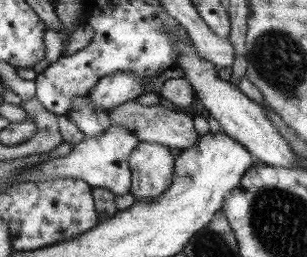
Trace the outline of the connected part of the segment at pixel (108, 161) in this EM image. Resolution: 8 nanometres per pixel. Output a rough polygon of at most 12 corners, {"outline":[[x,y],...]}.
{"outline":[[125,126],[86,137],[65,156],[36,165],[28,179],[74,177],[115,196],[129,193]]}

